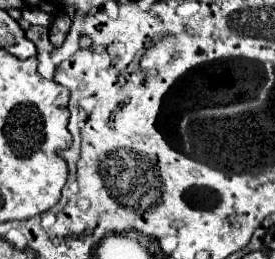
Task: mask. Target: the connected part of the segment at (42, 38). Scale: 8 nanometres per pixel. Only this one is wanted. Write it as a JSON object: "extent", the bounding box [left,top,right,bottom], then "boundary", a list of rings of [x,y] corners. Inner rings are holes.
{"extent":[25,26,53,50],"boundary":[[[29,26],[29,30],[25,30],[25,36],[37,46],[37,50],[53,50],[53,44],[49,42],[49,32],[45,26]]]}

